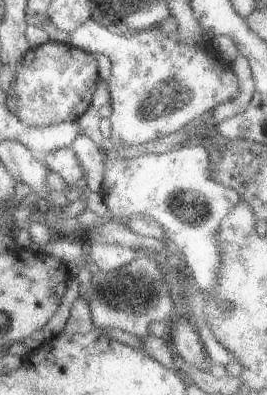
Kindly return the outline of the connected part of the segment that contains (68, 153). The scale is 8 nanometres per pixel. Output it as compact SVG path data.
M73 146L60 149L59 151L49 152L43 155L45 163L51 167L51 171L59 173L67 185L67 188L74 191L76 184L87 177L87 171L77 157Z

